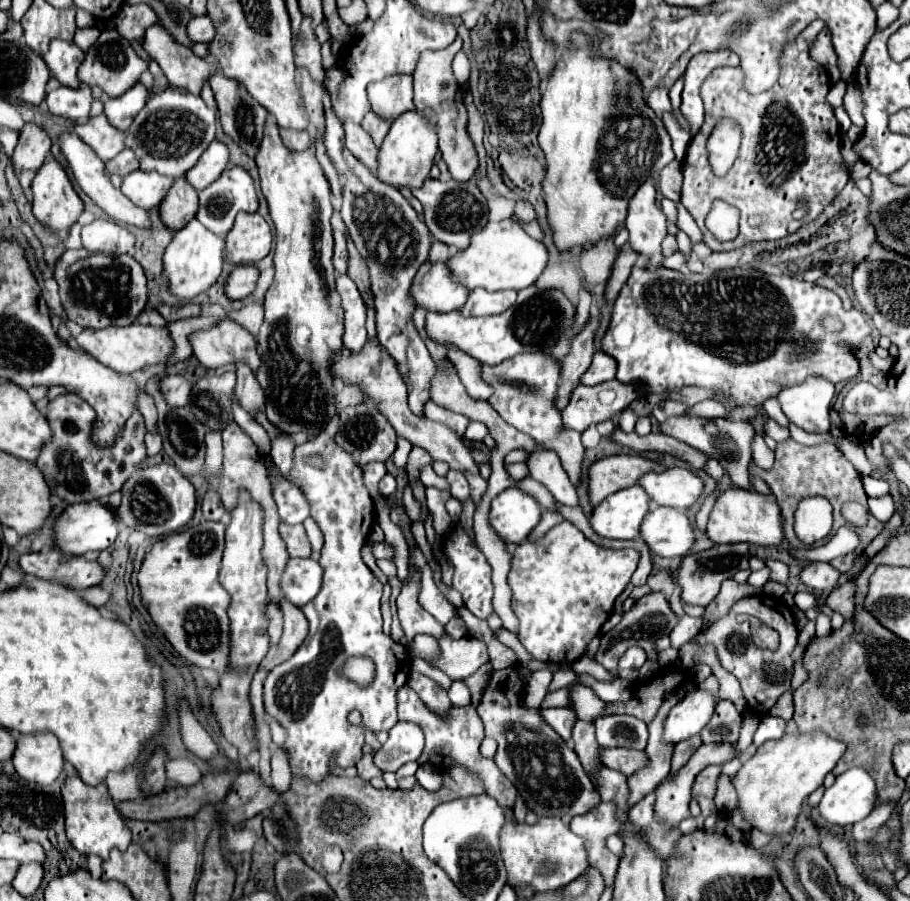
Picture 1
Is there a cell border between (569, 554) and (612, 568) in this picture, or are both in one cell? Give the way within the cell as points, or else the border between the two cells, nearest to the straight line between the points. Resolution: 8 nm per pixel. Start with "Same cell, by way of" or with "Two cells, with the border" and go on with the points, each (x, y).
Same cell, by way of (591, 562)

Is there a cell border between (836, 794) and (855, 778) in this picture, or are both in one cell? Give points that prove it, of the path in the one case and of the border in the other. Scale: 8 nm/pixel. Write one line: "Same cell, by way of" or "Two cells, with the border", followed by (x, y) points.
Same cell, by way of (849, 791)

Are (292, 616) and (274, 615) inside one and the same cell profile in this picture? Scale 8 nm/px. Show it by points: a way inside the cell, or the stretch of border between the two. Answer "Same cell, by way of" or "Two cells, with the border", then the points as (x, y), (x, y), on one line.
Two cells, with the border (270, 646), (275, 646), (280, 641), (280, 638), (282, 636), (283, 614), (280, 610), (279, 603)

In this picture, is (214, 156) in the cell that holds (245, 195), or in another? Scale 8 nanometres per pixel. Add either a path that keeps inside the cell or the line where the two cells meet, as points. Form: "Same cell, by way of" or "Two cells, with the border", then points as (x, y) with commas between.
Two cells, with the border (198, 192), (205, 189), (205, 187), (211, 185), (213, 181), (216, 181), (221, 176), (221, 173), (224, 173), (225, 169), (229, 166)

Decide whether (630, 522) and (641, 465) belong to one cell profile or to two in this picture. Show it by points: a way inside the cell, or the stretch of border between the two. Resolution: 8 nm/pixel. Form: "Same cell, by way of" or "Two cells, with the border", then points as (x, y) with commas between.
Two cells, with the border (595, 506), (599, 505), (609, 495), (637, 484)

